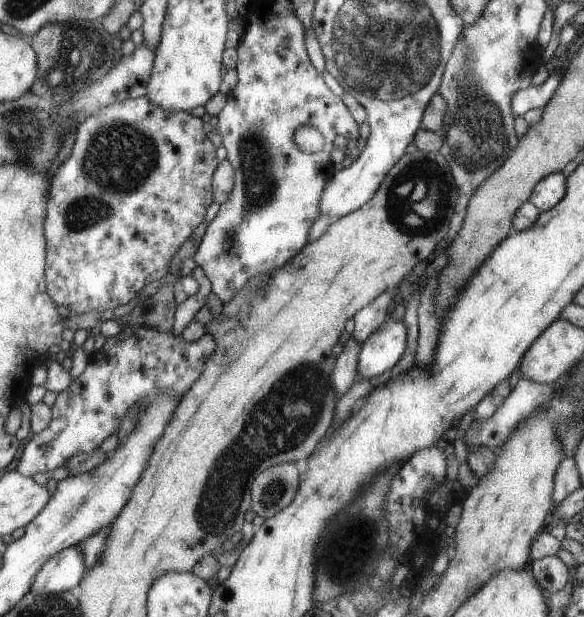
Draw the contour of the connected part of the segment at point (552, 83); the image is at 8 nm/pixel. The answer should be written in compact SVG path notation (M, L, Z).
M552 71L547 78L537 86L529 86L514 92L514 96L510 98L510 110L513 115L522 116L528 110L534 108L542 109L547 101L553 97L558 84L562 81L562 75L559 72Z

